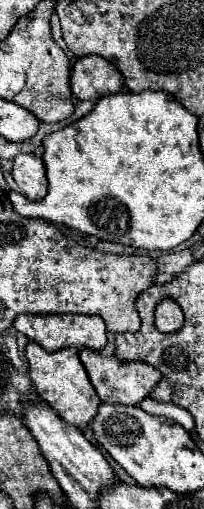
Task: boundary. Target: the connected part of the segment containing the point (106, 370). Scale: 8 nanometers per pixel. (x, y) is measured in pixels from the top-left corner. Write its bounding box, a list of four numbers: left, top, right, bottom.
[80,349,160,405]

